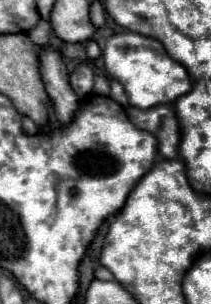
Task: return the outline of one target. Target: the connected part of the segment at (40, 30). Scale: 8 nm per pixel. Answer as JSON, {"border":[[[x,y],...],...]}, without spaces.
{"border":[[[39,20],[37,26],[27,32],[27,36],[31,36],[35,44],[49,44],[49,32],[51,32],[49,20]]]}

